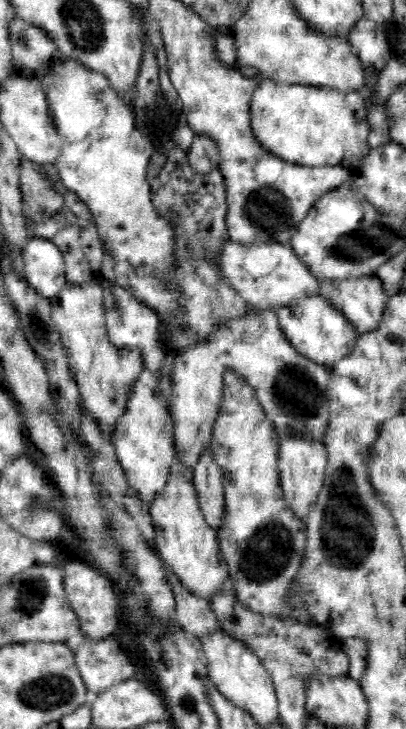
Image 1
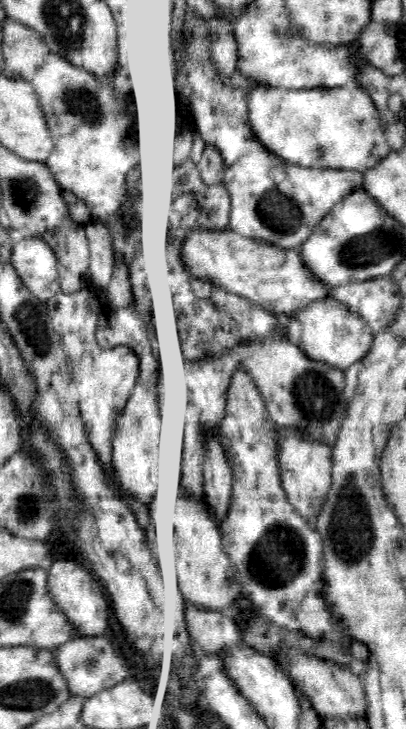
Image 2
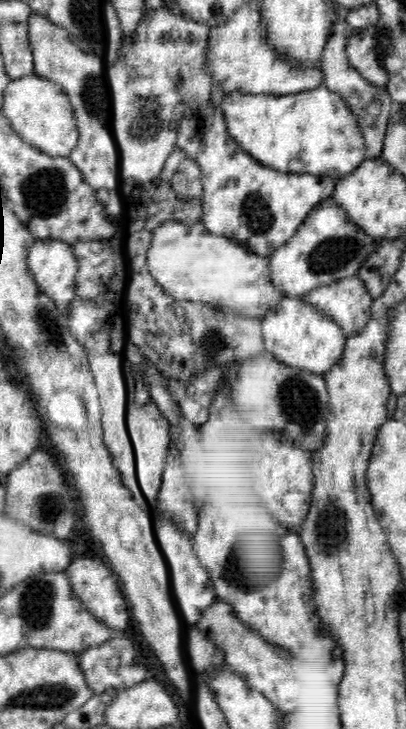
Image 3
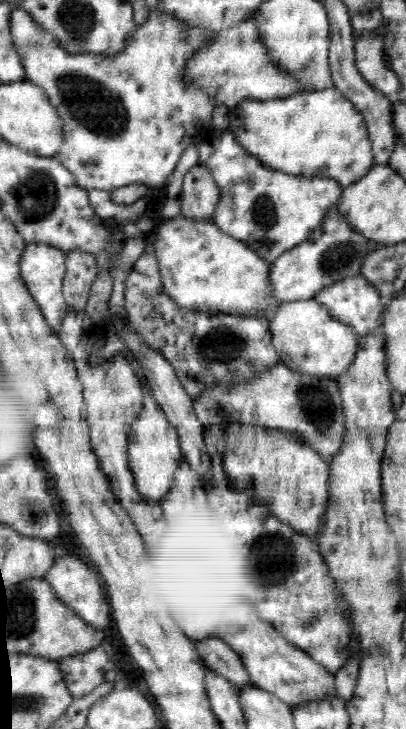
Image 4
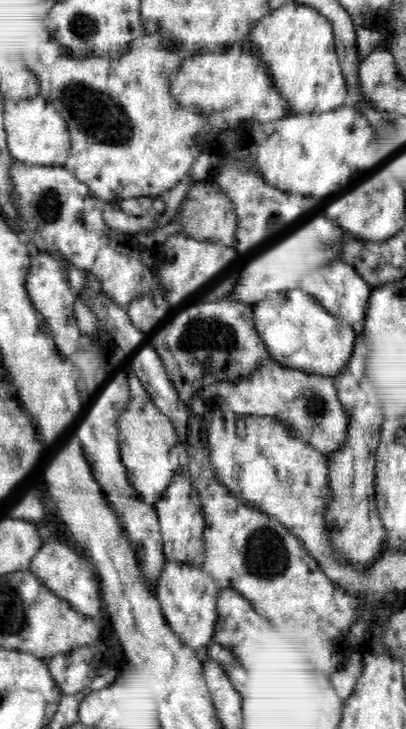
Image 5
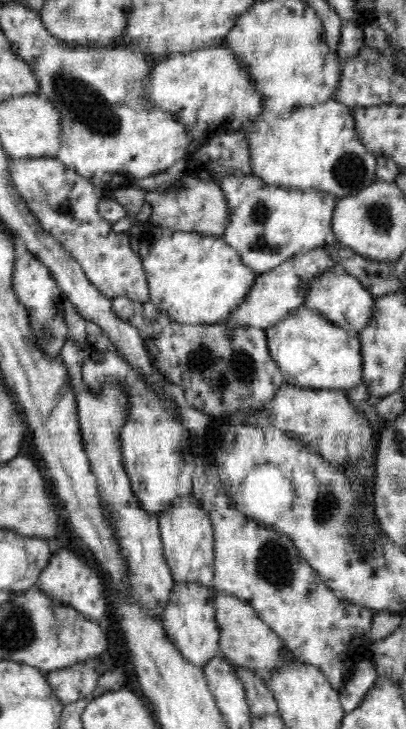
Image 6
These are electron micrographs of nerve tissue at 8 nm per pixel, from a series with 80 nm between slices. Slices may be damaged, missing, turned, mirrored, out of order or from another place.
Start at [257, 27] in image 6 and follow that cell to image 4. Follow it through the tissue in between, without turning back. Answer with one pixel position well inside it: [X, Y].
[296, 25]

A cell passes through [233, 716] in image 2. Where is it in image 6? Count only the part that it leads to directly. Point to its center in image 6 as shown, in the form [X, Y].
[230, 695]

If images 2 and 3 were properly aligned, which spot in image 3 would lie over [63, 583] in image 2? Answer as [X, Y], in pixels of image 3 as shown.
[88, 581]

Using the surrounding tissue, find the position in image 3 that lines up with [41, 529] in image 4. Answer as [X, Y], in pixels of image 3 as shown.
[56, 527]

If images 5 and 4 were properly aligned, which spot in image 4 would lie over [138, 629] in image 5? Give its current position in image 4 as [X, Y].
[143, 635]

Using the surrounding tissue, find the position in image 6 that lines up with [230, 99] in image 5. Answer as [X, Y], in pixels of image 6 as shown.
[221, 88]

